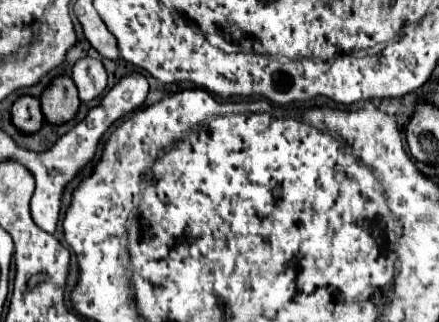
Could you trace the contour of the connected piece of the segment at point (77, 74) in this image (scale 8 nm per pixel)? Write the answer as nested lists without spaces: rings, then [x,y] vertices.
[[[79,59],[73,67],[73,81],[79,89],[79,99],[81,101],[91,101],[95,97],[99,97],[105,87],[107,87],[107,73],[105,67],[101,65],[99,59]]]

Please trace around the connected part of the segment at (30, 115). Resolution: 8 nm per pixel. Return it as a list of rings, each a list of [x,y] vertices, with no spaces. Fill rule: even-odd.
[[[19,97],[11,109],[11,123],[25,135],[33,135],[43,125],[43,113],[39,101],[33,97]]]

